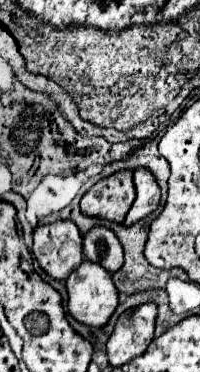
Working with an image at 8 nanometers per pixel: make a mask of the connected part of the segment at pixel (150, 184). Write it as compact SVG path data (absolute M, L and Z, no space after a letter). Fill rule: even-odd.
M137 167L133 171L133 181L137 187L137 199L125 217L125 225L131 225L131 223L147 217L149 213L153 213L157 209L157 205L161 201L157 179L147 167Z

